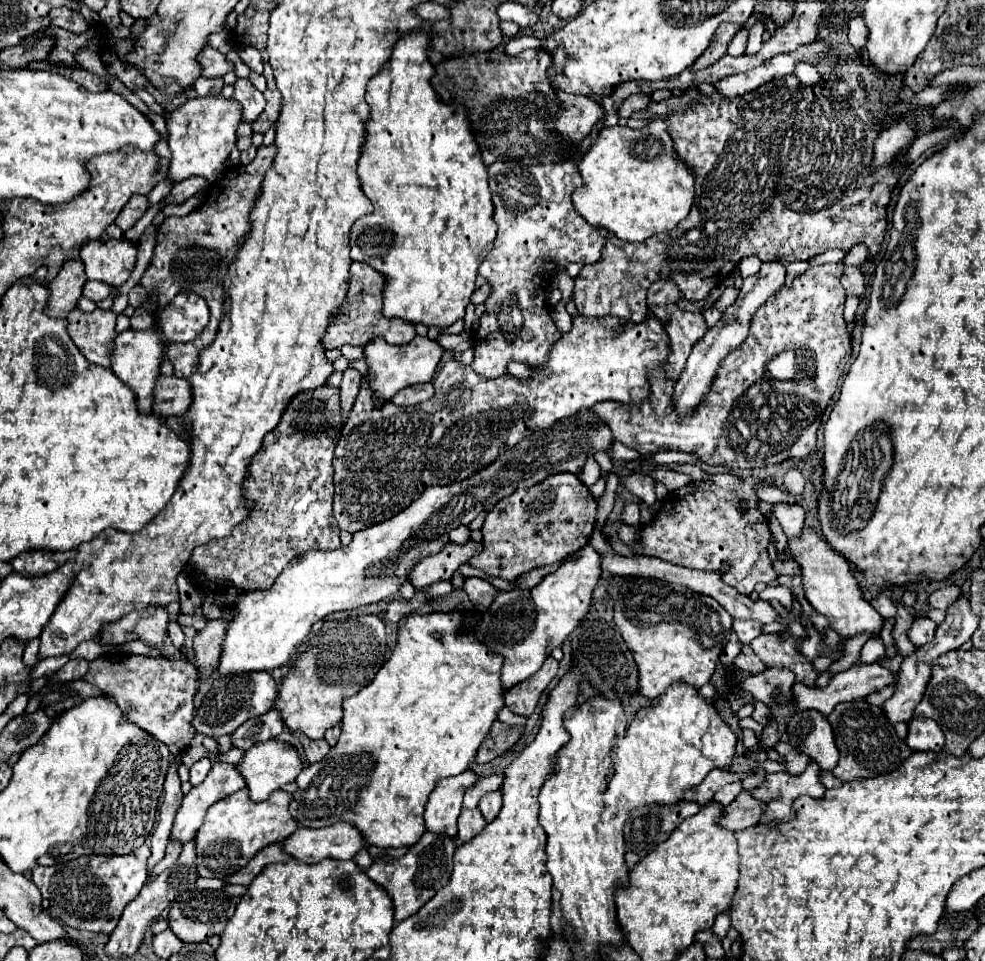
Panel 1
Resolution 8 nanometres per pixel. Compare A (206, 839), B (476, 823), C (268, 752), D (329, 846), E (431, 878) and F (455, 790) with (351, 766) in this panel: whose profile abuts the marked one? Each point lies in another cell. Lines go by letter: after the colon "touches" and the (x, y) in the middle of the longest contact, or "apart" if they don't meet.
A: touches (291, 814)
B: apart
C: touches (299, 773)
D: touches (336, 824)
E: touches (418, 840)
F: touches (431, 793)

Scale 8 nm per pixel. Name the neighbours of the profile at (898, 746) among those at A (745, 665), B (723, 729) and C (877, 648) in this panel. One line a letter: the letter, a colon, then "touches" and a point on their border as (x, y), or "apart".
A: apart
B: apart
C: apart

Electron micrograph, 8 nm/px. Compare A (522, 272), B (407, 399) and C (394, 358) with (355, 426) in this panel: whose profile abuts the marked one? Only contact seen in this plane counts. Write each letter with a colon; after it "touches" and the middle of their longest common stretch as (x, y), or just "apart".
A: touches (484, 376)
B: touches (415, 404)
C: touches (374, 396)

